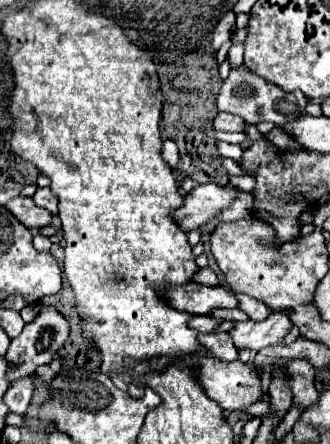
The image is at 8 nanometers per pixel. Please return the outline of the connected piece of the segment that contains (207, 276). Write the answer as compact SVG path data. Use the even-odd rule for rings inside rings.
M205 267L205 269L199 269L193 277L191 277L193 283L203 283L203 285L215 285L215 273L213 269Z

